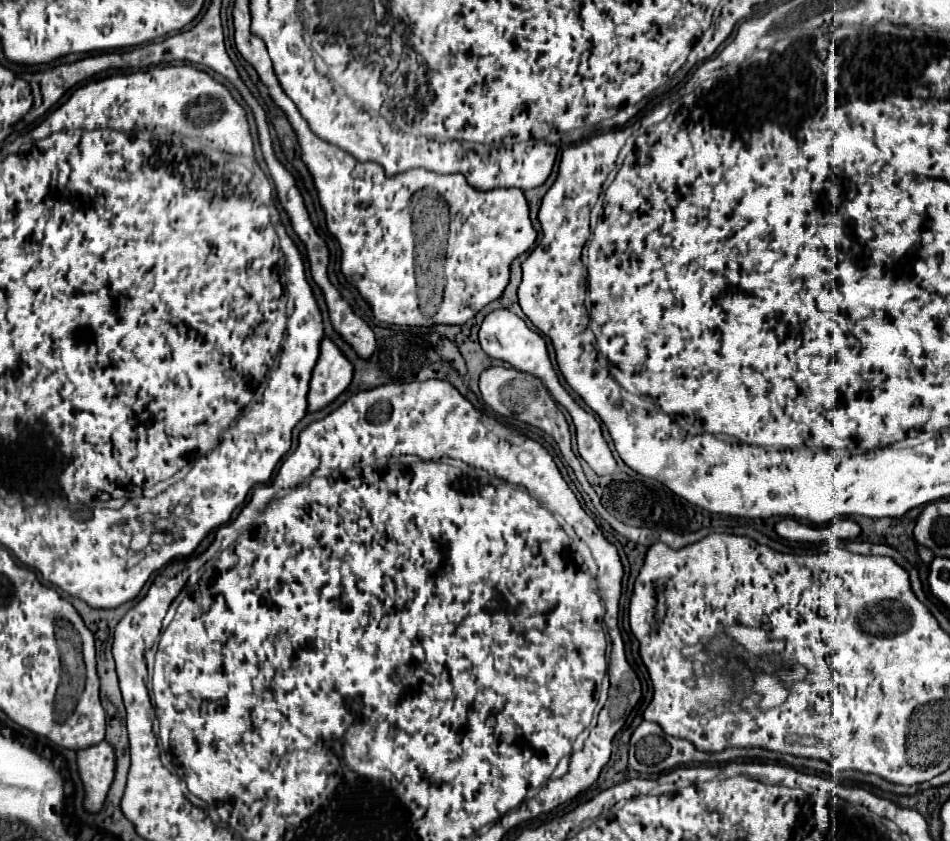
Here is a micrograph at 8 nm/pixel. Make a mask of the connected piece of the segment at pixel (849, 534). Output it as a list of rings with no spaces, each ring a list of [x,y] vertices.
[[[848,517],[835,518],[829,524],[829,528],[838,539],[856,539],[860,535],[860,526]]]

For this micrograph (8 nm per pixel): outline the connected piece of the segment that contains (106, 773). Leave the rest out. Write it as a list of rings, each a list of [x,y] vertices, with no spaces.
[[[106,739],[100,741],[98,745],[78,751],[78,773],[86,789],[84,807],[88,811],[96,813],[102,807],[114,779],[114,769],[116,769],[116,753]]]

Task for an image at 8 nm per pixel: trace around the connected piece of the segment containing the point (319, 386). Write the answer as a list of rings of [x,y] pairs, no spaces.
[[[326,337],[320,343],[320,357],[312,369],[308,389],[308,413],[320,411],[330,405],[352,381],[352,363],[342,351]]]

